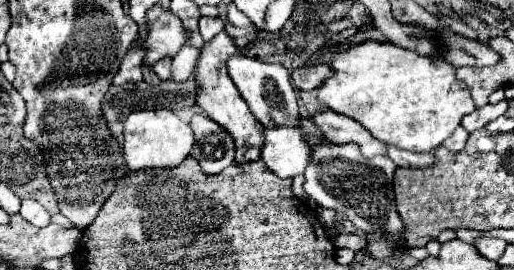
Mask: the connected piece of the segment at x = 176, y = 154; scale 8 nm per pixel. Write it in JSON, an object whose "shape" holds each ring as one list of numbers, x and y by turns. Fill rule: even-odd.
{"shape":[[145,109,133,111,125,119,123,129,123,155,129,171,149,167,177,167,185,157,191,155,193,131,169,109]]}

